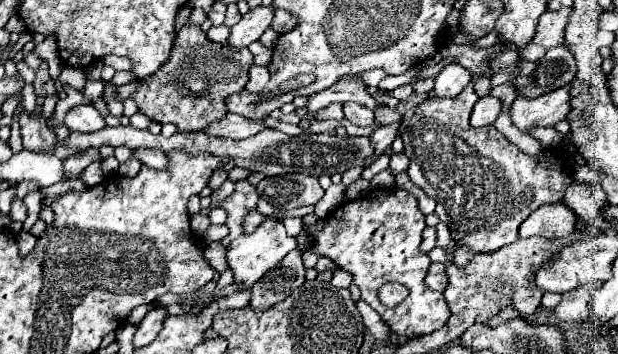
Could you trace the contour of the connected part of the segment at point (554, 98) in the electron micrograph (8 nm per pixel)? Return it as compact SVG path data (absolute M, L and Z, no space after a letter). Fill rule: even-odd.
M566 85L538 99L516 97L516 101L510 107L510 119L512 125L528 133L534 127L554 127L568 115L568 111L570 111L570 93Z

